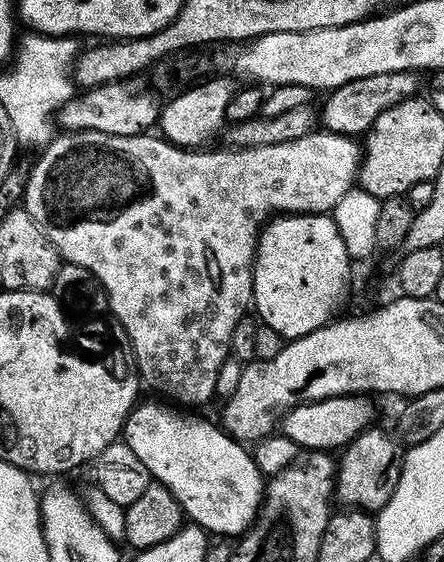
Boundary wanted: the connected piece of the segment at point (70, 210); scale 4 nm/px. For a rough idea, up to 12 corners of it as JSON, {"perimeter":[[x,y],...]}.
{"perimeter":[[64,132],[27,195],[140,379],[216,396],[273,214],[351,136],[225,152]]}

